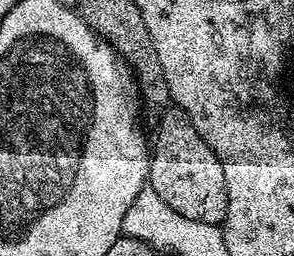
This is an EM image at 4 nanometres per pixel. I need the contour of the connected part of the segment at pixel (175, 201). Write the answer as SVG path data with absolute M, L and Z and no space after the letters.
M171 104L158 115L159 127L149 150L149 189L185 220L219 226L225 220L227 193L221 160L193 128L180 106Z

